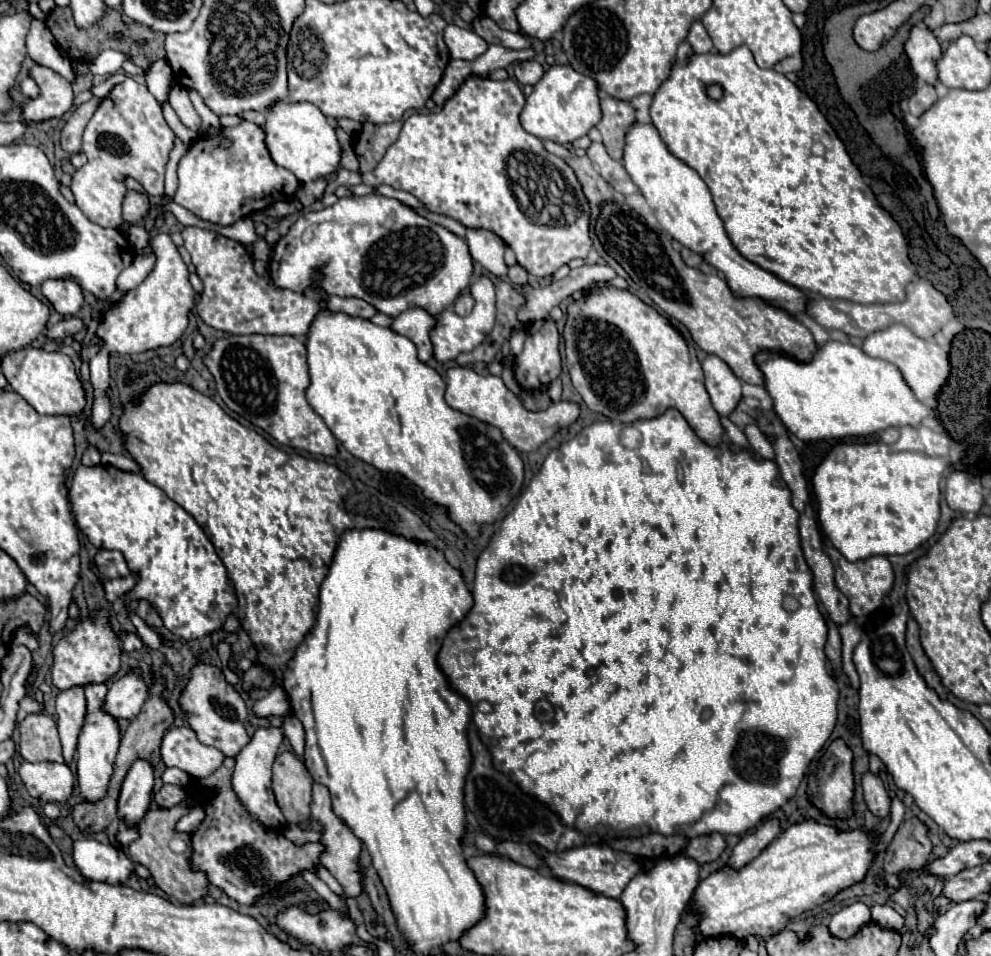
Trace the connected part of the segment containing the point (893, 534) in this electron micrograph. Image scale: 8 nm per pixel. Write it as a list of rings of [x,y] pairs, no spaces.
[[[903,427],[897,443],[837,443],[813,473],[819,523],[845,559],[903,555],[925,543],[937,527],[941,477],[949,465],[949,437],[933,429]]]

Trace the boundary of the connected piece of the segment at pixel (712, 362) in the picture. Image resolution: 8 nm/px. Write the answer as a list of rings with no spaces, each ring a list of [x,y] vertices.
[[[709,355],[701,365],[705,371],[705,387],[715,411],[721,417],[729,417],[741,401],[741,381],[717,355]]]

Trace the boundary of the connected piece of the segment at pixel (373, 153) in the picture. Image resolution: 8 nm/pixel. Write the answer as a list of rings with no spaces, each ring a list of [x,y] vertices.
[[[401,121],[387,123],[387,125],[363,123],[363,129],[359,131],[353,143],[361,173],[371,171],[379,163],[379,159],[383,159],[387,147],[391,147],[397,141],[399,131],[401,131]]]

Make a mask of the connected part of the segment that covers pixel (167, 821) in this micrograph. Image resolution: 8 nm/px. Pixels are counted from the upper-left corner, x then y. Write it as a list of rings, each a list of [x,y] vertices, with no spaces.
[[[151,803],[151,807],[147,809],[147,813],[145,813],[143,819],[139,821],[139,825],[135,827],[135,829],[139,831],[139,837],[137,837],[135,841],[131,841],[129,847],[127,847],[127,853],[129,853],[131,861],[145,865],[145,867],[149,869],[151,877],[155,879],[155,885],[157,885],[165,895],[169,895],[171,899],[175,899],[175,901],[179,901],[179,903],[193,903],[193,901],[201,899],[201,897],[207,893],[207,877],[205,877],[203,873],[191,871],[191,867],[189,867],[189,857],[187,857],[187,855],[177,855],[177,853],[173,853],[171,847],[169,847],[169,841],[175,837],[173,827],[175,827],[177,819],[179,819],[181,815],[185,815],[187,811],[189,811],[189,809],[187,809],[185,803],[181,803],[179,807],[171,807],[171,809],[167,809],[167,811],[157,809],[157,807],[153,807],[153,803]]]

